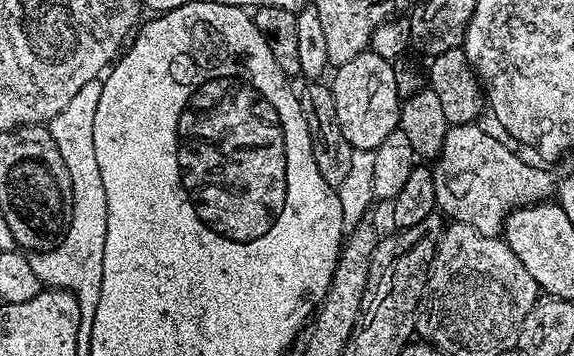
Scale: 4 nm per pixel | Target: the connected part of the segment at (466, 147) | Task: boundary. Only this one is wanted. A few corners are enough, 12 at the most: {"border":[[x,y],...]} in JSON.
{"border":[[479,123],[449,127],[431,165],[437,209],[500,236],[554,176]]}

